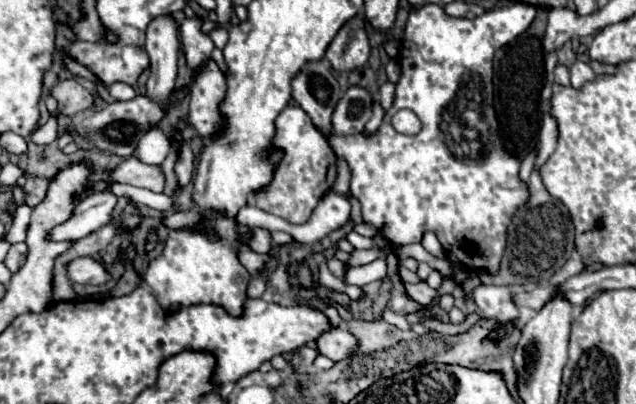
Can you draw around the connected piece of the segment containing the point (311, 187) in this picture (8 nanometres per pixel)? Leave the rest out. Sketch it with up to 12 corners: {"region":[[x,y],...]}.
{"region":[[309,115],[275,121],[285,153],[255,205],[307,223],[337,175],[335,153]]}

